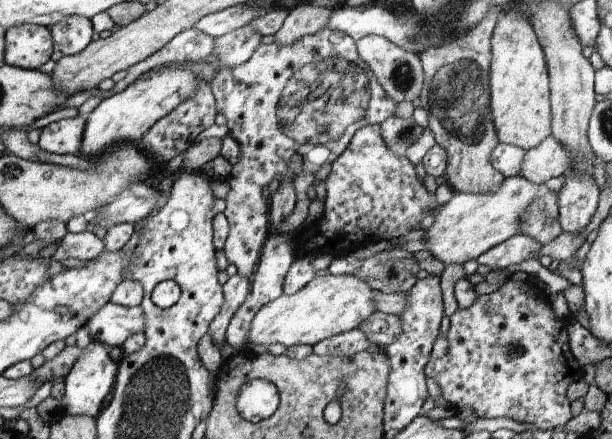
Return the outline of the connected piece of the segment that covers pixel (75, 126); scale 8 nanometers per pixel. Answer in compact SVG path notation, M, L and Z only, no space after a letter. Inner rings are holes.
M83 117L61 119L41 129L39 147L49 153L79 154L84 138L86 120Z

